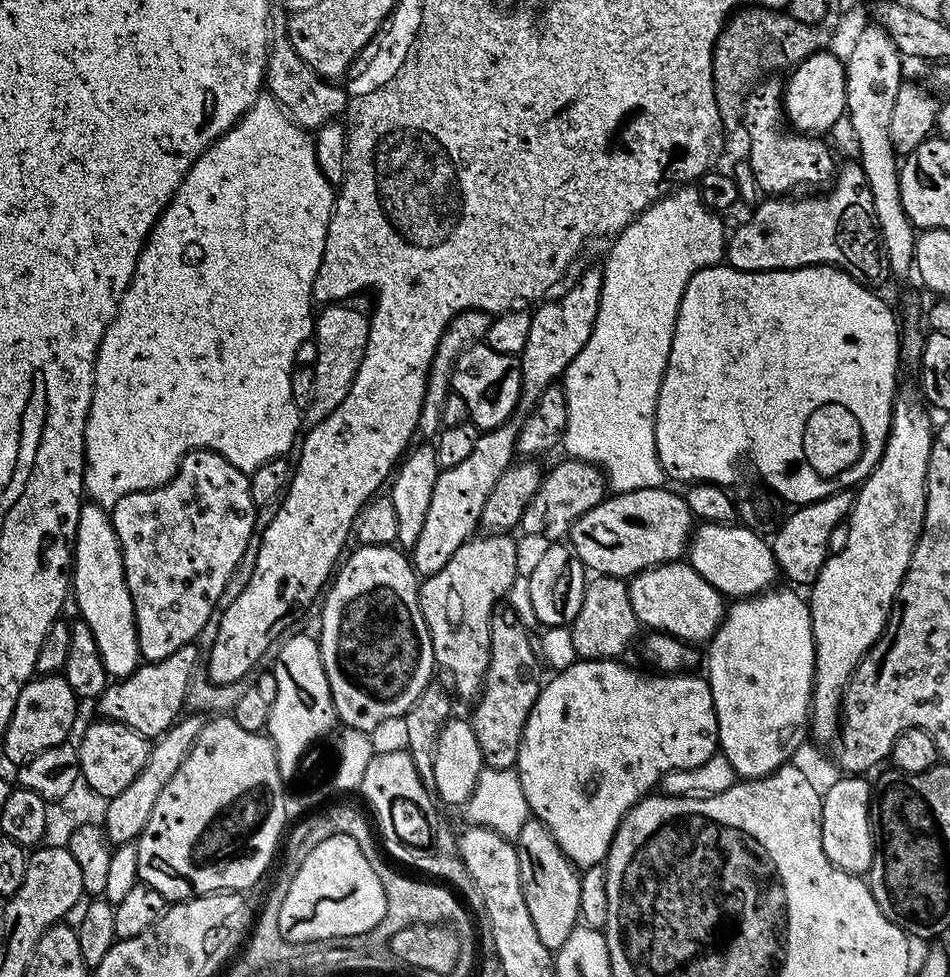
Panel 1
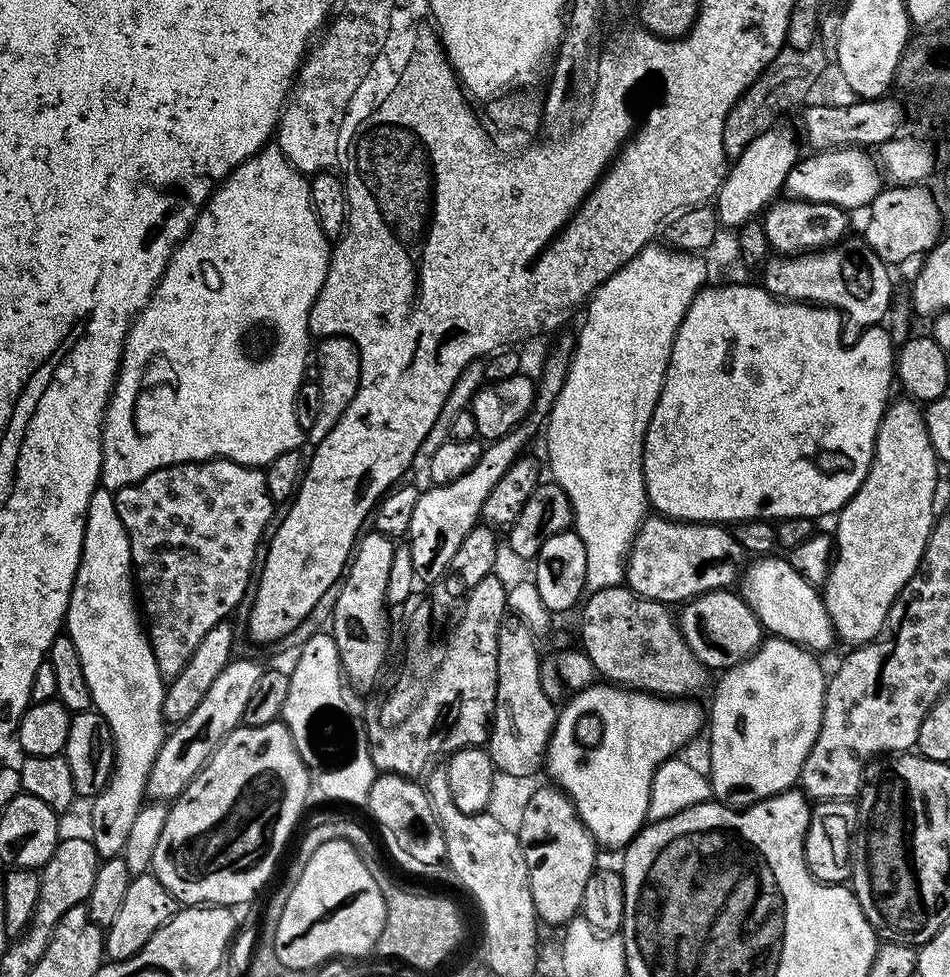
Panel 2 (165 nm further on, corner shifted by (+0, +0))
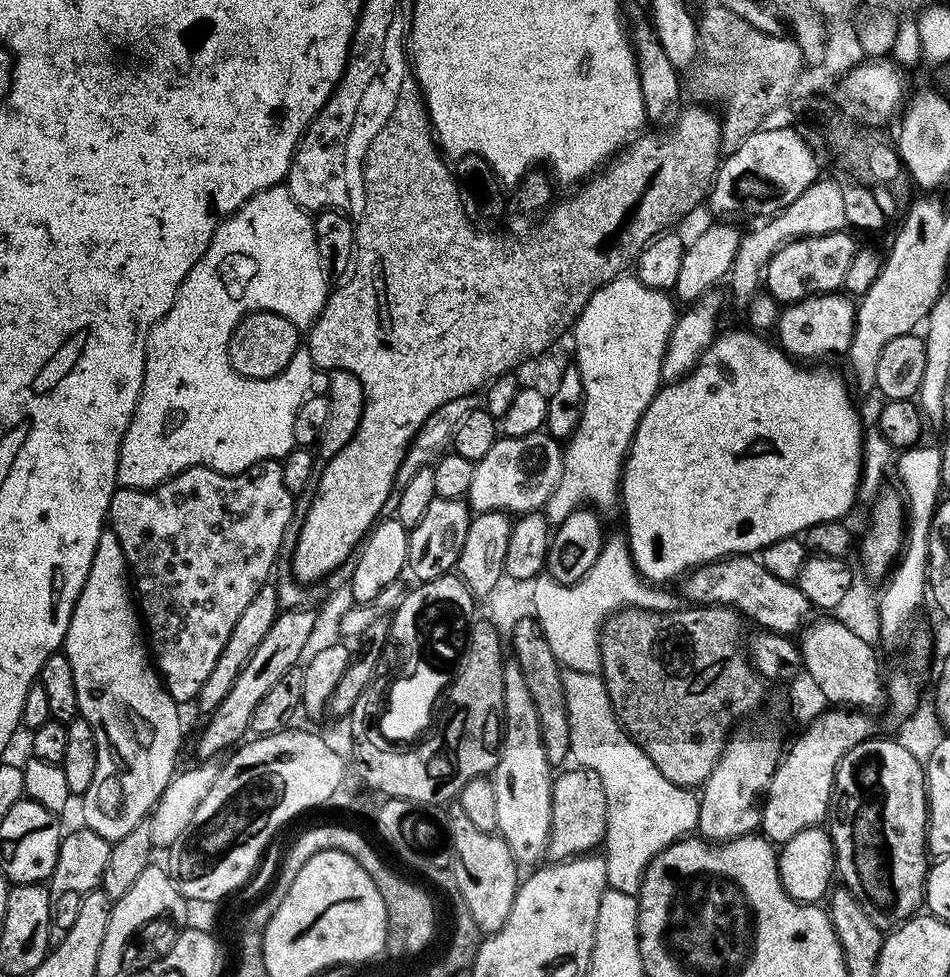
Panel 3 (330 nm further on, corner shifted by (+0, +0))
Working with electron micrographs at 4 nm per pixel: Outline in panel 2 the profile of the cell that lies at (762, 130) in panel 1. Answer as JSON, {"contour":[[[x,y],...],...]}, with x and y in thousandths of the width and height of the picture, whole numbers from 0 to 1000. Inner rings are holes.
{"contour":[[[821,203],[808,210],[802,221],[809,255],[826,262],[841,262],[875,254],[894,241],[894,218],[878,209],[865,206]]]}

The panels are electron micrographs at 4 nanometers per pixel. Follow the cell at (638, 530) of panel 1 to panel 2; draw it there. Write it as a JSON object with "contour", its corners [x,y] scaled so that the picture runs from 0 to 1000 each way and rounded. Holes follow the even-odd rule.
{"contour":[[[686,526],[665,552],[661,576],[657,579],[657,594],[660,601],[681,614],[716,620],[732,610],[769,603],[779,594],[784,577],[784,563],[765,539],[727,536]]]}

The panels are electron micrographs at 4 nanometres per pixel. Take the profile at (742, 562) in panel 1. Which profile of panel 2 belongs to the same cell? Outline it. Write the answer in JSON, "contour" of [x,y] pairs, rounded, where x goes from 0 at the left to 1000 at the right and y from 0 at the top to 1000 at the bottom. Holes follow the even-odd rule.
{"contour":[[[809,567],[793,572],[777,596],[778,609],[782,610],[789,624],[794,624],[805,648],[836,657],[856,669],[864,669],[878,656],[876,634],[867,619],[867,611],[860,599],[848,596],[848,592],[836,583],[833,572],[820,573],[819,570]]]}

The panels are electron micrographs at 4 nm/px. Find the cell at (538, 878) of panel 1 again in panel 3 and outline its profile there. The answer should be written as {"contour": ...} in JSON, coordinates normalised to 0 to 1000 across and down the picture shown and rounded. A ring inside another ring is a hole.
{"contour":[[[602,784],[599,790],[594,790],[584,795],[581,799],[581,824],[579,825],[579,854],[577,855],[576,875],[582,881],[600,880],[603,877],[614,876],[616,873],[622,873],[624,870],[631,869],[636,862],[636,851],[640,849],[640,822],[638,821],[638,809],[634,809],[634,796],[629,796],[629,792],[625,792],[625,788],[620,786],[612,786]]]}

